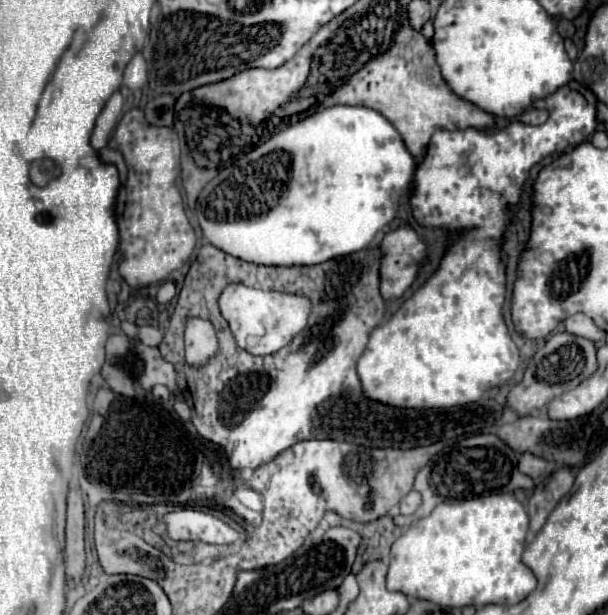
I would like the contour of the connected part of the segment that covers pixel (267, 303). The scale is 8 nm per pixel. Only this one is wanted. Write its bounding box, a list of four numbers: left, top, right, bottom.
[220,285,310,355]

